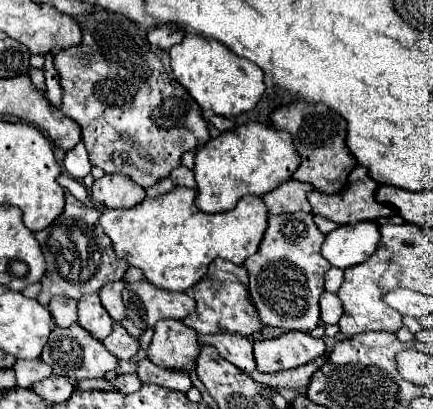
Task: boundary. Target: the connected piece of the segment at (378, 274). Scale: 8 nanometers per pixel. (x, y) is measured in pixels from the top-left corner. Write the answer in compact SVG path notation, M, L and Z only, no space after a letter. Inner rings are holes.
M381 244L377 248L377 254L373 254L373 258L369 258L369 262L363 262L363 264L357 264L357 266L351 266L345 270L345 280L343 280L337 296L343 302L343 312L347 310L347 320L381 320L381 330L385 330L385 332L397 332L403 326L401 314L397 314L397 310L385 306L385 302L381 300L381 296L385 292L395 290L399 286L393 268L397 268L397 264L393 264L391 254Z

